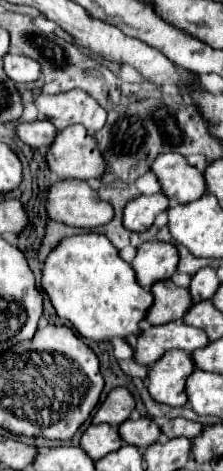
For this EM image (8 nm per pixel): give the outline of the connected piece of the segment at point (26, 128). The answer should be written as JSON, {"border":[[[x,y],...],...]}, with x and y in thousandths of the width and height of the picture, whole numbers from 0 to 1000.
{"border":[[[143,257],[143,261],[81,261],[81,291],[152,312],[152,316],[206,316],[251,295],[260,274],[224,257]]]}

